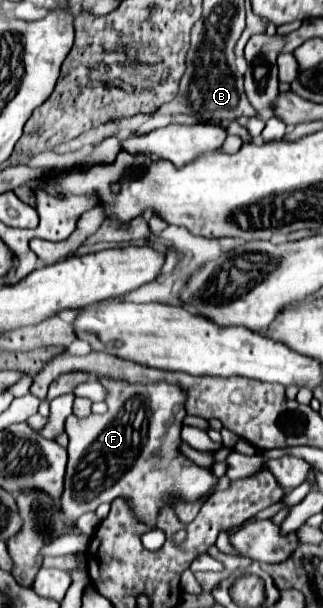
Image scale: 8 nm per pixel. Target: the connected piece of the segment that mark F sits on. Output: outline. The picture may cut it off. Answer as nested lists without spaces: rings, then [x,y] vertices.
[[[99,376],[97,382],[105,388],[107,412],[87,418],[69,416],[65,432],[69,436],[69,464],[65,474],[65,488],[59,498],[65,526],[77,528],[77,518],[95,512],[99,504],[111,504],[115,498],[129,500],[139,522],[155,526],[161,508],[171,506],[173,500],[197,502],[213,494],[217,476],[191,462],[179,452],[181,428],[185,414],[187,392],[165,380],[151,384],[131,384],[109,376]]]

